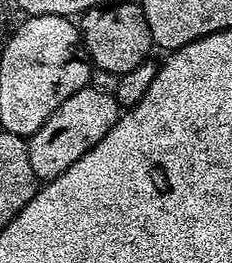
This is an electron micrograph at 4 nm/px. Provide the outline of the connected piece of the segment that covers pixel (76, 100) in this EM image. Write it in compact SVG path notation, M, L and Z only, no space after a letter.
M94 87L82 88L76 94L72 94L72 98L60 102L60 106L56 106L56 110L48 118L48 122L44 122L44 126L40 126L40 130L36 130L36 134L29 137L28 159L32 161L32 174L36 174L40 182L54 180L60 174L64 174L64 170L68 170L68 166L72 166L76 158L84 158L84 154L88 154L88 150L92 150L92 146L96 146L96 142L100 142L100 138L104 138L104 134L108 134L108 130L112 130L112 126L118 120L120 105L117 99L111 93L109 96L104 89Z

